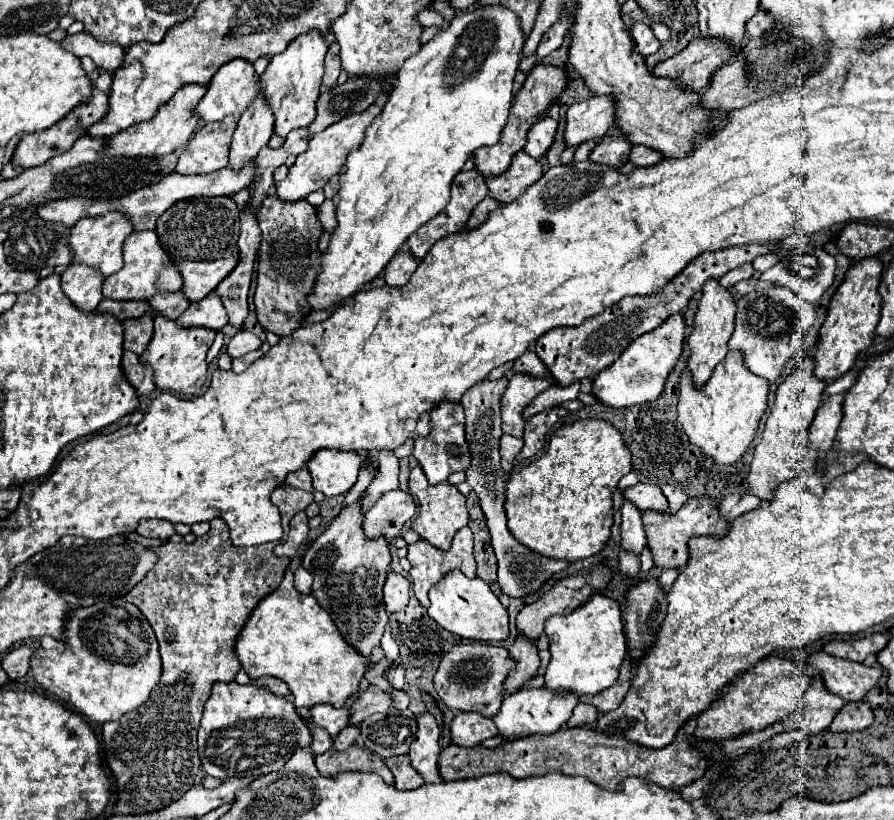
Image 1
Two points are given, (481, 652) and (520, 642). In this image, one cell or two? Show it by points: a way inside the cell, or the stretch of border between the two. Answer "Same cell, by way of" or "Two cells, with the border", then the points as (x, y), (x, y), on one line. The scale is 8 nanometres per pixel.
Two cells, with the border (504, 696), (503, 683), (505, 682), (506, 676), (509, 674), (510, 668), (513, 668), (515, 664), (510, 660), (508, 649)

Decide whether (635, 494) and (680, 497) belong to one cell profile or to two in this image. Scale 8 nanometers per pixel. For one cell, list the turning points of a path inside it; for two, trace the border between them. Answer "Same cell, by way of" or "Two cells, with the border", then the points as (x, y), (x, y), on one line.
Two cells, with the border (660, 486), (663, 495), (665, 495), (667, 501), (669, 502), (669, 508), (667, 509), (667, 512)

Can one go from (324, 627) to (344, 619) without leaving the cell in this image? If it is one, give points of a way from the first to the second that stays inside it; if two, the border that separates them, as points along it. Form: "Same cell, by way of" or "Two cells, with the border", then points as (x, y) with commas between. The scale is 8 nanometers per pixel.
Two cells, with the border (311, 594), (315, 596), (317, 603), (325, 611), (329, 612), (345, 641), (355, 647), (361, 655), (370, 656)

